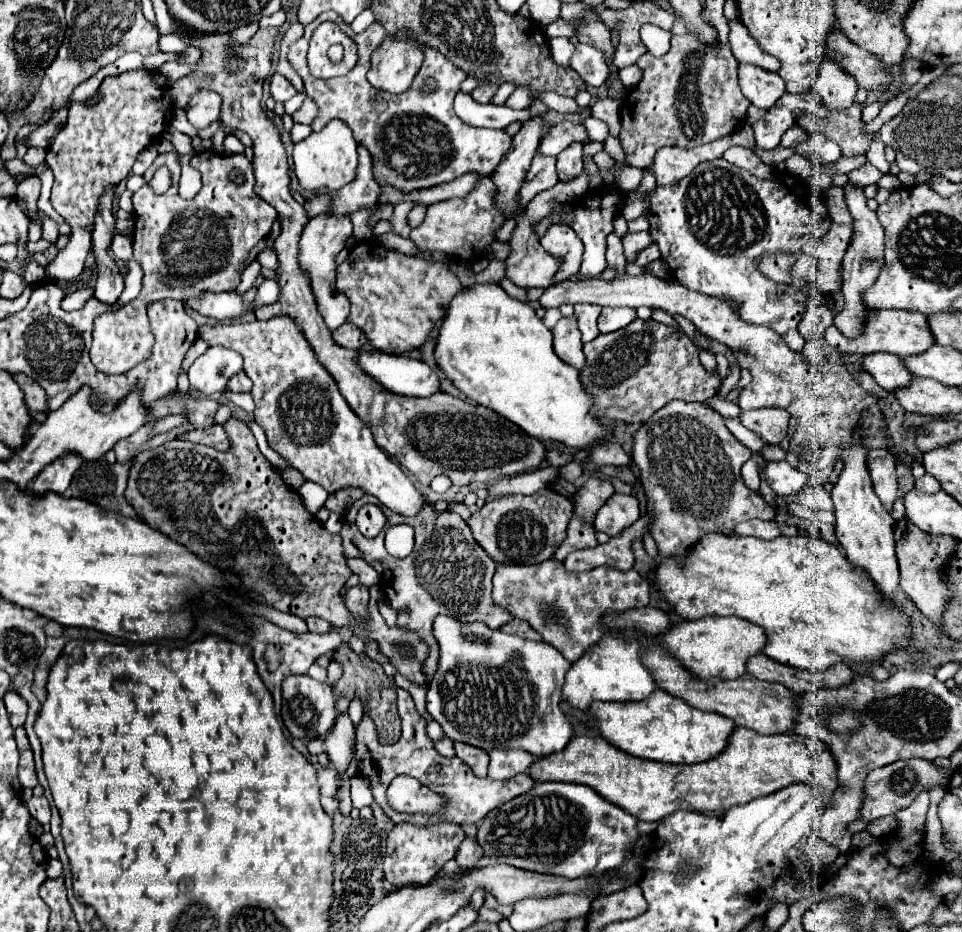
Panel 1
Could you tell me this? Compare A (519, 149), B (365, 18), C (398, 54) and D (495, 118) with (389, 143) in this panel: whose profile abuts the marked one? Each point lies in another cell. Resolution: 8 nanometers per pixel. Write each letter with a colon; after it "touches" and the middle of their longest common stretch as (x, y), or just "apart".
A: touches (504, 155)
B: touches (361, 31)
C: touches (385, 89)
D: touches (468, 123)

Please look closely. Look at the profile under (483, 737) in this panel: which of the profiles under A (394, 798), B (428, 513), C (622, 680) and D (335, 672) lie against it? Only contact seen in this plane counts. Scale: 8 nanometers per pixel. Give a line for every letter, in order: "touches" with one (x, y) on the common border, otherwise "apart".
A: apart
B: touches (460, 621)
C: touches (564, 681)
D: apart

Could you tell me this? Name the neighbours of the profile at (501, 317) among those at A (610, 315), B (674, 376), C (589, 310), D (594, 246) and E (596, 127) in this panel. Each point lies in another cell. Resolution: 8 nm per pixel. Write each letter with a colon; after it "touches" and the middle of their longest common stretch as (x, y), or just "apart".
A: apart
B: touches (589, 396)
C: apart
D: apart
E: apart

